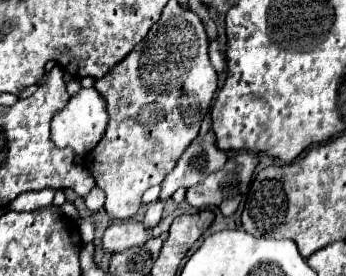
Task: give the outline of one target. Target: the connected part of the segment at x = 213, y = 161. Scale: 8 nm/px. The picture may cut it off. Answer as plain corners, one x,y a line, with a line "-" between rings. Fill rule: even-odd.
208,131
206,135
198,135
188,149
182,153
182,157
178,159
176,167
164,177
162,181
162,191
160,191
160,199
150,205
148,209
148,217
146,217
146,225
154,227
152,221
160,219
160,213
164,209
166,199
172,197
172,193
178,187
194,187
200,185
212,171
220,169
228,159
228,153
216,147
214,141
214,133
-
156,211
156,213
154,213

